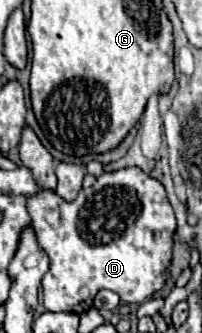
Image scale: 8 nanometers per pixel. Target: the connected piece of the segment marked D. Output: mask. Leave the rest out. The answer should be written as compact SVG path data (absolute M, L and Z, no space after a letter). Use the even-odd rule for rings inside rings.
M126 167L112 173L102 173L98 181L82 189L74 201L64 201L54 191L42 191L28 199L28 213L32 217L32 229L36 233L38 245L50 259L50 269L42 277L44 307L48 311L68 311L68 313L86 313L88 299L90 305L100 289L110 289L120 295L122 303L142 303L150 299L166 281L166 267L172 253L172 233L176 231L174 211L166 199L164 187L148 177L138 167ZM48 211L58 211L58 225L46 221Z

